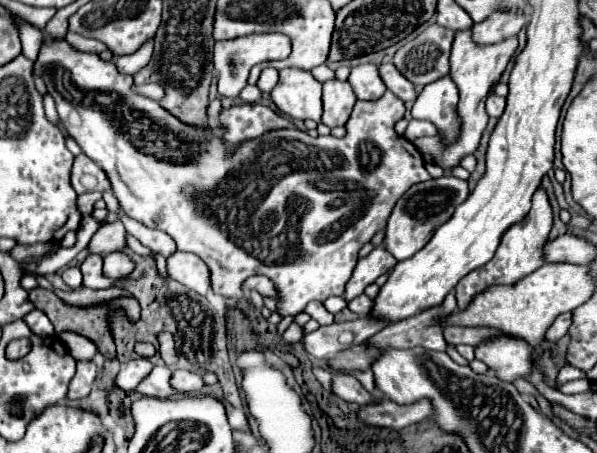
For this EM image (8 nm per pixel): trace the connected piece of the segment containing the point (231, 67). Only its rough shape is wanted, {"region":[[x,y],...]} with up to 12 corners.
{"region":[[251,33],[217,41],[219,85],[239,95],[249,69],[285,59],[291,39],[283,33]]}

